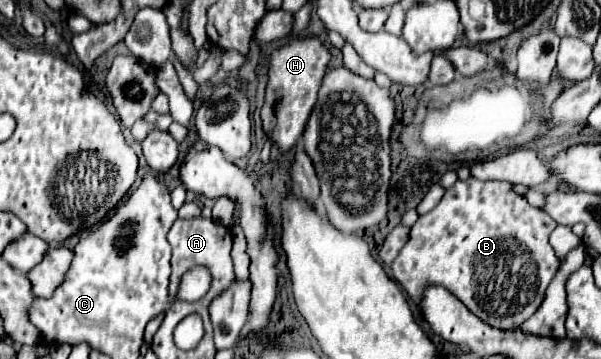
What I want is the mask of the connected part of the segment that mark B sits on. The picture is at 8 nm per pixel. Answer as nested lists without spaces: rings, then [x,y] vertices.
[[[469,178],[467,182],[459,180],[431,212],[411,226],[409,242],[391,264],[391,272],[415,306],[421,304],[421,294],[427,286],[443,286],[489,326],[515,330],[537,312],[547,286],[561,268],[561,260],[557,260],[557,254],[549,244],[549,234],[555,226],[555,220],[543,210],[533,208],[521,194],[515,194],[507,182],[481,182],[475,178]]]

